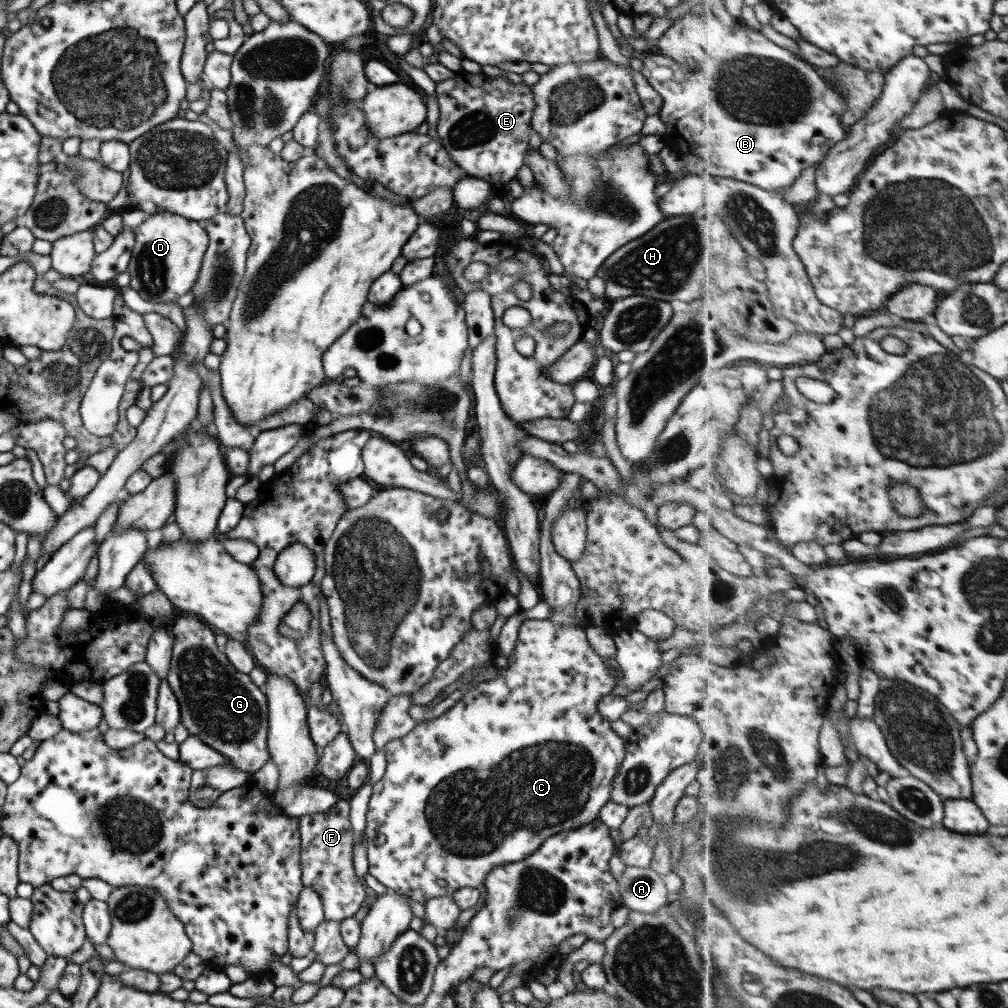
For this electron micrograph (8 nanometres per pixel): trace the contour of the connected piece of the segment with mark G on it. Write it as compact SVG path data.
M190 614L181 617L171 626L171 629L174 634L173 653L171 669L165 679L180 703L182 724L186 726L192 737L198 737L224 757L230 758L230 763L236 769L248 772L250 775L256 773L270 758L267 748L269 708L264 691L252 682L249 674L236 670L224 651L218 649L216 645L217 631L200 618Z

